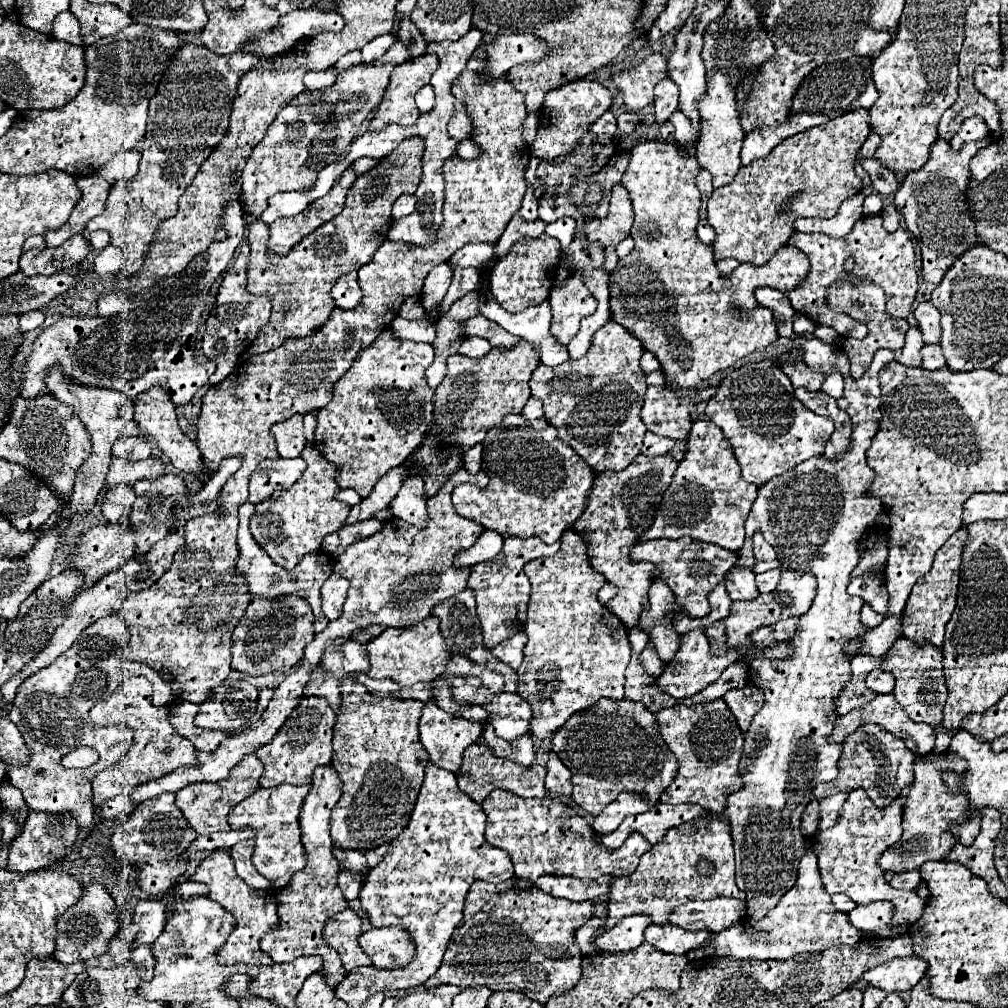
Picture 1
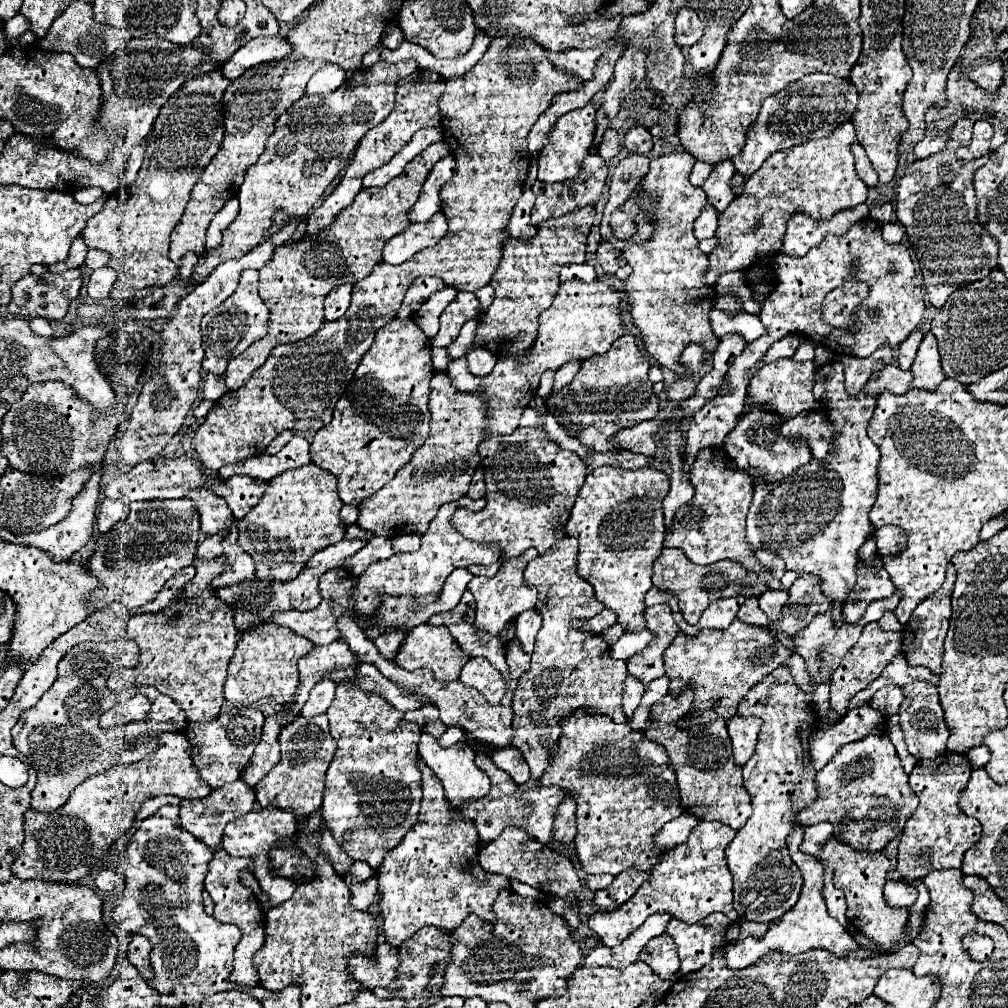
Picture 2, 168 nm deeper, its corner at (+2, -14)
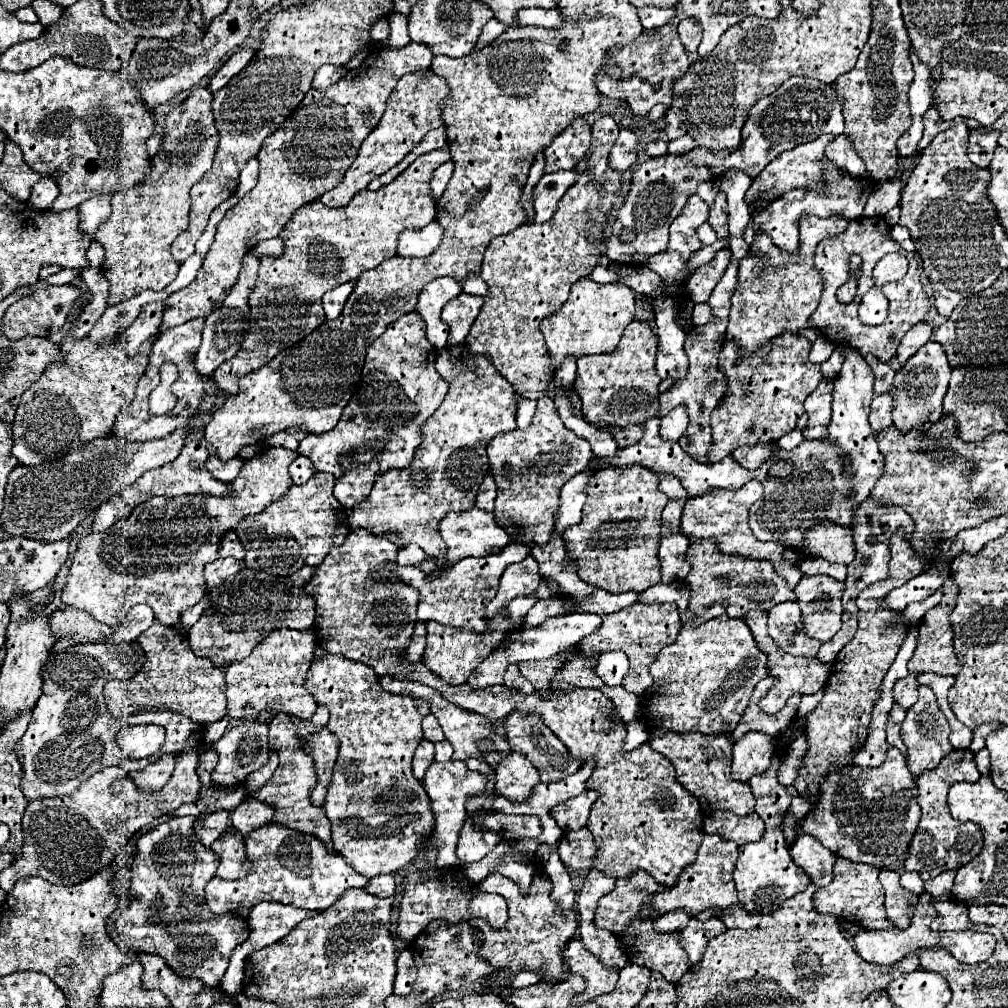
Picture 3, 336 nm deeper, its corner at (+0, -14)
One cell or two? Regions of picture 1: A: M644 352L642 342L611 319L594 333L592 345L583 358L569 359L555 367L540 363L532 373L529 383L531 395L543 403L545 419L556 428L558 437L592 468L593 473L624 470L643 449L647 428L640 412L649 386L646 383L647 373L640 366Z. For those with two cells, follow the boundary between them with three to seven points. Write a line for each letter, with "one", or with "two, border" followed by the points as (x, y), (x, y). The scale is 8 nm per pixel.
A: one

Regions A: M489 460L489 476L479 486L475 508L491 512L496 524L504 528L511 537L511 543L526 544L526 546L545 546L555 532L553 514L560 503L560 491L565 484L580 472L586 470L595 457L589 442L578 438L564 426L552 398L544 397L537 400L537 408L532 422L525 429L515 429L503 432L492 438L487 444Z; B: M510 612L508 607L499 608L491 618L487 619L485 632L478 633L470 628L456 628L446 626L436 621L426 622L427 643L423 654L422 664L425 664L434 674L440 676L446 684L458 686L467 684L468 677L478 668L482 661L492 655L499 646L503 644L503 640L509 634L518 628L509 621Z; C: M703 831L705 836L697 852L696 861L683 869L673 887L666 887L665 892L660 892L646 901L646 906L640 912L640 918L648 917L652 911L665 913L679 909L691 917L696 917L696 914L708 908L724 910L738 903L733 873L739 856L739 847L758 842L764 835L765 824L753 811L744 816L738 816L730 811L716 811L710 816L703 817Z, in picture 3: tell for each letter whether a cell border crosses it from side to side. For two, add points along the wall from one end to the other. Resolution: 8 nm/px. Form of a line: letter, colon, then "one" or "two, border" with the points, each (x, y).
A: two, border (490, 473), (496, 487), (493, 512)
B: one
C: two, border (705, 833), (717, 834), (724, 839), (731, 839), (739, 846)

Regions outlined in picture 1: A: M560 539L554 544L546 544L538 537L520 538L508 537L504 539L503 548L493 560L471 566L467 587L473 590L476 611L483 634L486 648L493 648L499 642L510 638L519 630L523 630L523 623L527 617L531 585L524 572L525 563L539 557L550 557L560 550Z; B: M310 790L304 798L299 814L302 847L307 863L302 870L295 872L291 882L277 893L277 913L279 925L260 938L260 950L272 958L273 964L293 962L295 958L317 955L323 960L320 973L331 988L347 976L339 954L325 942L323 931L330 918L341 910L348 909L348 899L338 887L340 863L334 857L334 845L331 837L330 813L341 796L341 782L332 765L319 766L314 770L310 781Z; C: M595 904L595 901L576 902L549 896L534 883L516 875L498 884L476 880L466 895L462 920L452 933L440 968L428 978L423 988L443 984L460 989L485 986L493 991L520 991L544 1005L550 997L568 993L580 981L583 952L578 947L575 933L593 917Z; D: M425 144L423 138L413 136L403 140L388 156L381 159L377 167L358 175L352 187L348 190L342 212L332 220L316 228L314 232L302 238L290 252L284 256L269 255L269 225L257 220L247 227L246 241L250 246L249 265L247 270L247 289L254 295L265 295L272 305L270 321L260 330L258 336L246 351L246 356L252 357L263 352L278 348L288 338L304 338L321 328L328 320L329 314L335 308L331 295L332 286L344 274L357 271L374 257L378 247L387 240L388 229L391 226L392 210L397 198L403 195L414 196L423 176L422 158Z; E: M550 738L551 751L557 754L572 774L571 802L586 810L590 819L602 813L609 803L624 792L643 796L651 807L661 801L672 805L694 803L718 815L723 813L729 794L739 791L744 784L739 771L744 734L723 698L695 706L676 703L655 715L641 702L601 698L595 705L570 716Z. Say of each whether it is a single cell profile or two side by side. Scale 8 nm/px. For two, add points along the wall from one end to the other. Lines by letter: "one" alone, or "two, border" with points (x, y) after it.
A: one
B: one
C: one
D: one
E: two, border (655, 715), (660, 736), (676, 758), (678, 766), (671, 783), (660, 795), (661, 800)

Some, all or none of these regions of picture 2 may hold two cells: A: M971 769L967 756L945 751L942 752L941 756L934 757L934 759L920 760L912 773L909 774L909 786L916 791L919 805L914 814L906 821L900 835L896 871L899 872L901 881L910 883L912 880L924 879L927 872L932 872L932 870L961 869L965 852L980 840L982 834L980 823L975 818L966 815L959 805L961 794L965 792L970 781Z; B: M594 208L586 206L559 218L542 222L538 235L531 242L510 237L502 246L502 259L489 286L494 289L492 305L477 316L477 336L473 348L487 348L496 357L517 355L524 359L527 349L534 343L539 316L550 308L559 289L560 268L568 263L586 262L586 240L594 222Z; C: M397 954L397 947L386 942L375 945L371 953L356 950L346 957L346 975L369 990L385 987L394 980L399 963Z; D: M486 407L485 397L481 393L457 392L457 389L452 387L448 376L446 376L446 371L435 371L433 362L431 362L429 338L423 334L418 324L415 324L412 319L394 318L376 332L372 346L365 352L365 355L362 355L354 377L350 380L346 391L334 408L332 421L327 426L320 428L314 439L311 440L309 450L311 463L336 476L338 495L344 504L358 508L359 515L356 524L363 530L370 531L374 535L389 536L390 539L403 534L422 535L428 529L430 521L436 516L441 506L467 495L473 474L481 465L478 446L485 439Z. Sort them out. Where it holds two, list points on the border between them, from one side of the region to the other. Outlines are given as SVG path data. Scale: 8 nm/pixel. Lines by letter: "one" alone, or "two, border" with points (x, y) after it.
A: one
B: one
C: one
D: two, border (435, 371), (429, 382), (427, 407), (430, 419), (426, 439), (404, 465), (356, 506)

